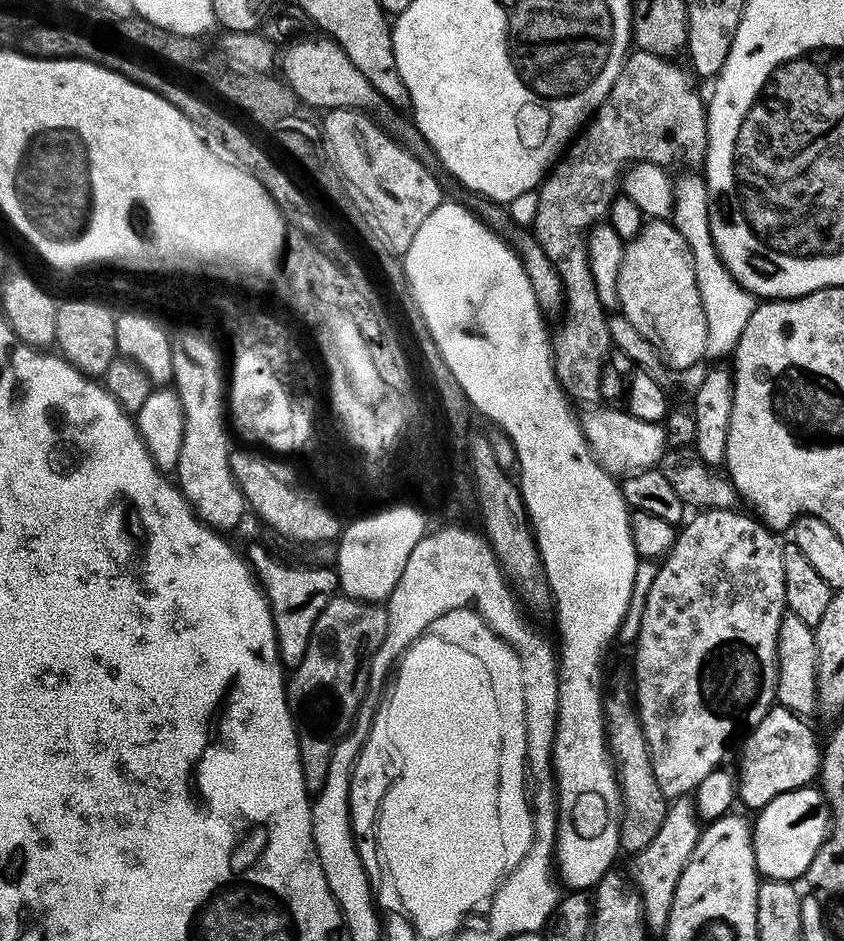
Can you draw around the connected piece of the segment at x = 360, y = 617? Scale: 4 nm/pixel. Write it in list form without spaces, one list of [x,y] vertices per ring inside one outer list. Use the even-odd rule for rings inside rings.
[[[343,594],[333,596],[332,601],[326,605],[324,612],[318,614],[314,622],[314,630],[310,638],[310,646],[298,667],[291,669],[290,679],[287,681],[288,704],[297,717],[304,716],[299,721],[296,733],[300,747],[300,761],[302,774],[309,793],[316,794],[326,782],[329,773],[331,754],[334,753],[335,744],[343,738],[353,727],[352,715],[355,717],[363,702],[364,692],[367,690],[369,661],[364,658],[364,651],[377,646],[383,640],[387,630],[387,614],[380,606],[373,606],[368,602],[361,602]]]

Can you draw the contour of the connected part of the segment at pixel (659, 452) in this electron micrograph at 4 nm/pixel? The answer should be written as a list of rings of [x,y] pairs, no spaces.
[[[596,408],[582,416],[582,427],[593,457],[612,474],[628,474],[633,470],[655,465],[666,451],[665,425],[639,420],[627,410],[620,409],[619,412],[616,408]]]

